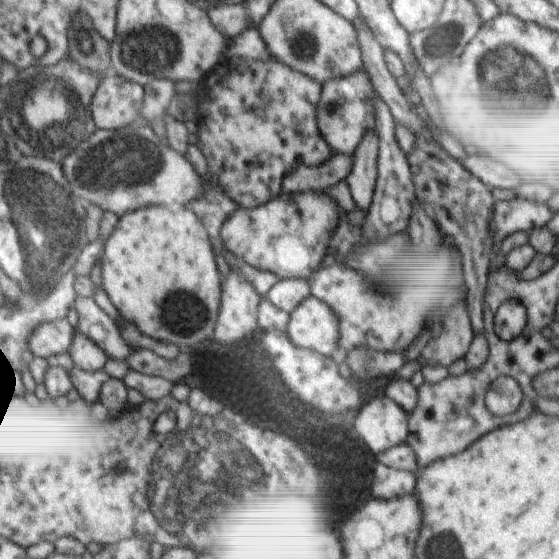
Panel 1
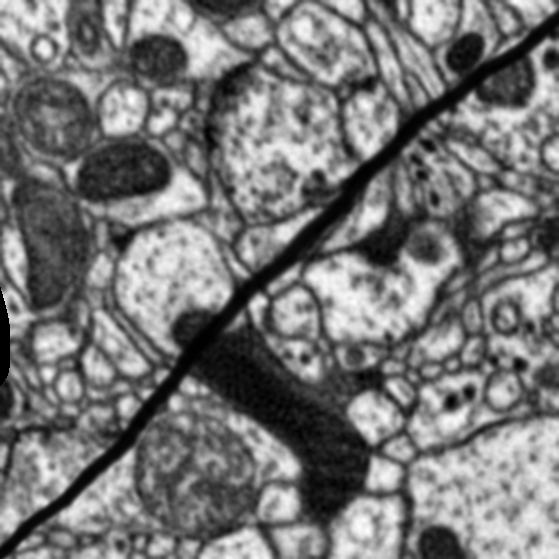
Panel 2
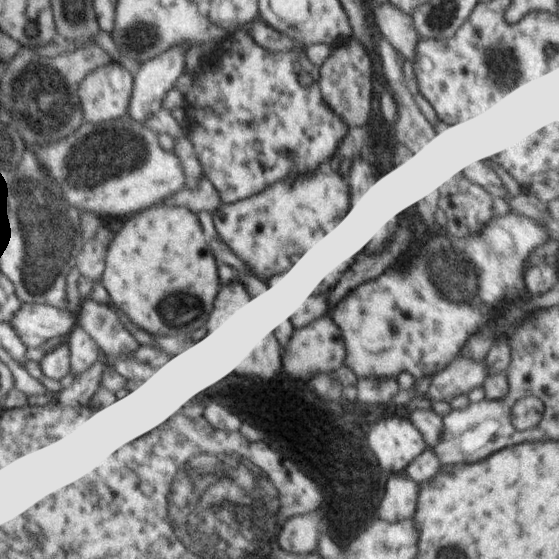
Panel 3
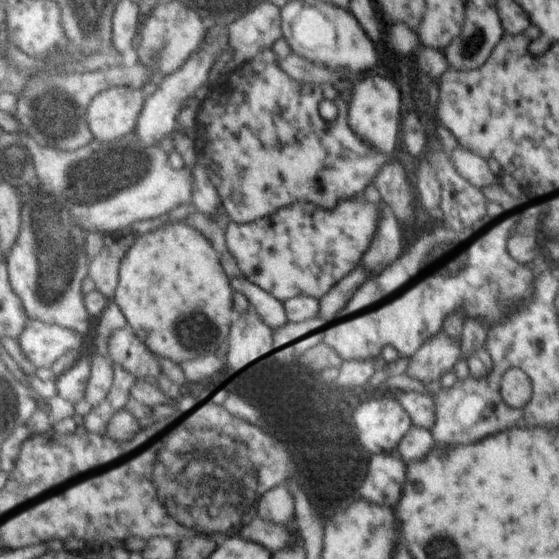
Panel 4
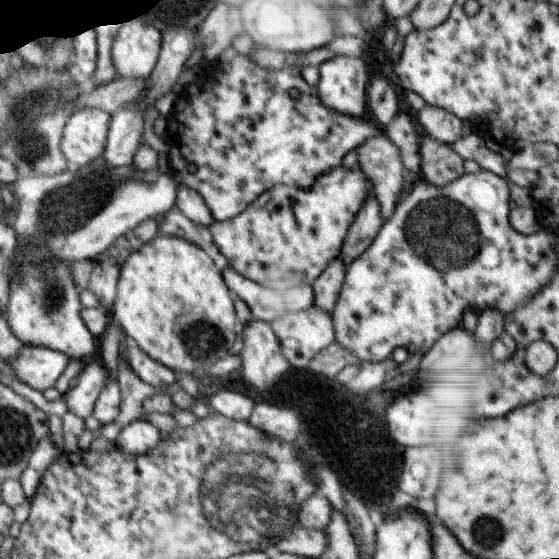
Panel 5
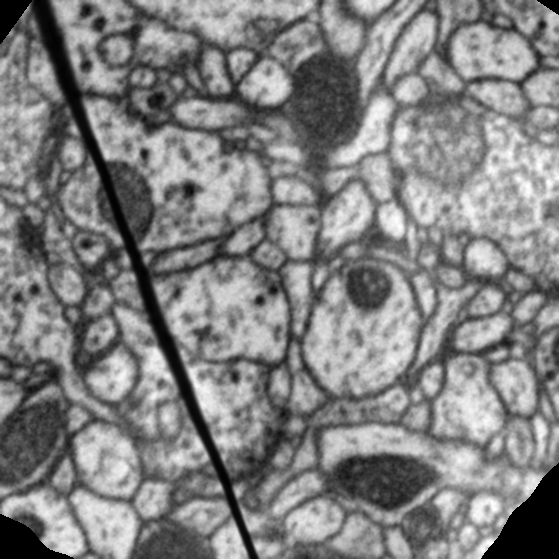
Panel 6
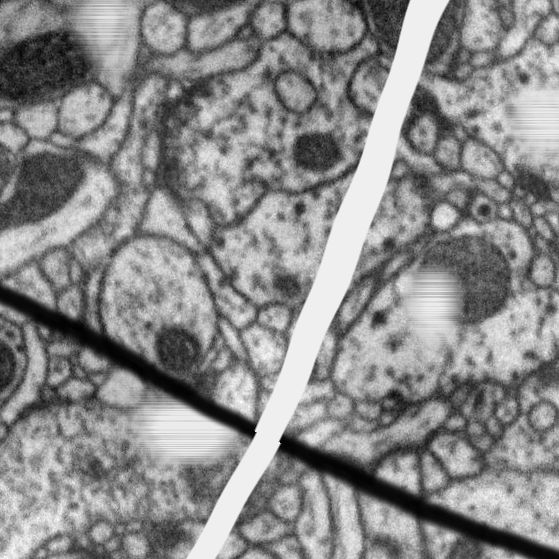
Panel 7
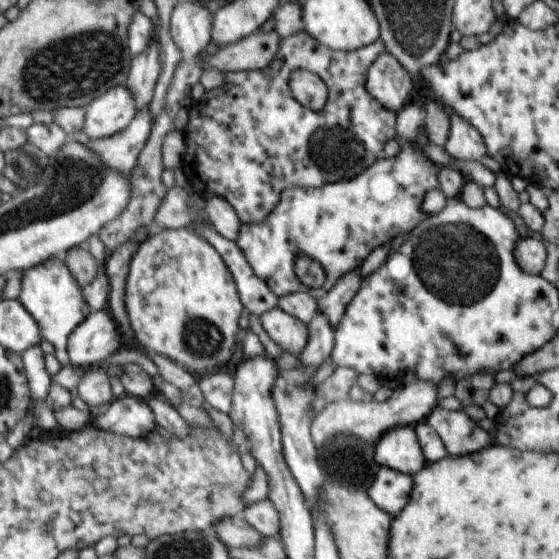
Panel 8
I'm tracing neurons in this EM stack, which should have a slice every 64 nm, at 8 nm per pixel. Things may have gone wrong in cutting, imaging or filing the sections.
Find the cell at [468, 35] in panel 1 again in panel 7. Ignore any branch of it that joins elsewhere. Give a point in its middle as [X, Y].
[530, 4]

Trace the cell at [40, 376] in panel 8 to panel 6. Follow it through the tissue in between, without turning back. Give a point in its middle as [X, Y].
[558, 308]

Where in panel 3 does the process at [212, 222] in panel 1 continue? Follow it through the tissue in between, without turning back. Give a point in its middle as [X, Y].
[206, 199]

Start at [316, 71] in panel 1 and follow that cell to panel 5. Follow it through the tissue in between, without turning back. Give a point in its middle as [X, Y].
[287, 21]

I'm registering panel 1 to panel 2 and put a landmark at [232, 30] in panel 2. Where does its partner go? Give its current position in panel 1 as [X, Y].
[222, 19]

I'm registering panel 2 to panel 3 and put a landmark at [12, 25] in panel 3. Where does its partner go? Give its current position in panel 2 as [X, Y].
[25, 44]

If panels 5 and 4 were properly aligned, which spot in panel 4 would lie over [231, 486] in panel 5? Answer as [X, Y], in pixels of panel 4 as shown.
[193, 466]

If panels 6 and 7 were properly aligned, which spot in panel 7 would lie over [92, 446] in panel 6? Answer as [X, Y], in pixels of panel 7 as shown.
[342, 27]

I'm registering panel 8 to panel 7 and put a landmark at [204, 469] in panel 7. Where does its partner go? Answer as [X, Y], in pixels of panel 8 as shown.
[208, 488]

